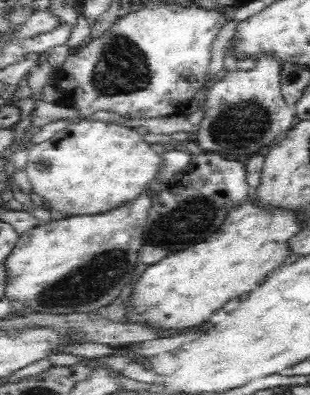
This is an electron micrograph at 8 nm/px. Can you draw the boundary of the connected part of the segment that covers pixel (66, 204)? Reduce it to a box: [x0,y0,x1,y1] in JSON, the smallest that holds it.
[24,118,163,217]

